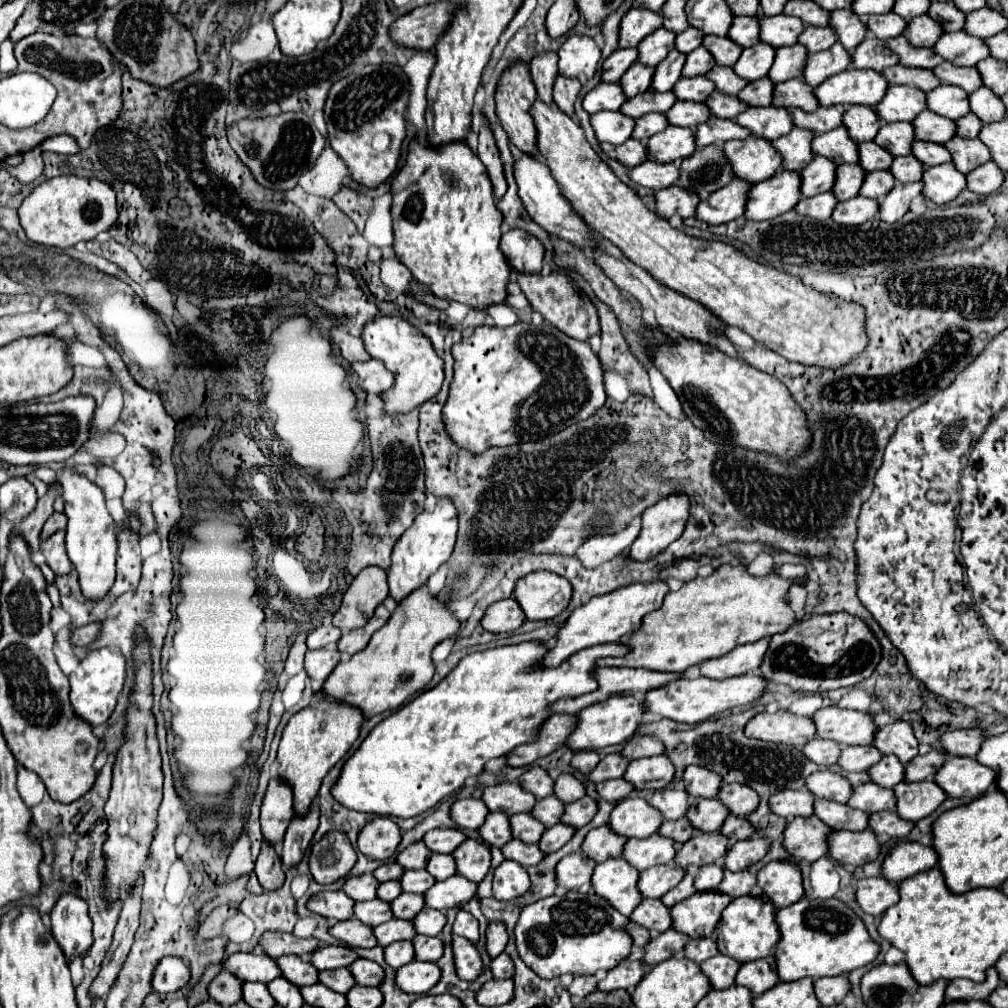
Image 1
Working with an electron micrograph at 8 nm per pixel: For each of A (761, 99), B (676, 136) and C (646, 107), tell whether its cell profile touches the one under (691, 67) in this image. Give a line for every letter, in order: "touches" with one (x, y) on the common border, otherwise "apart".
A: apart
B: apart
C: apart

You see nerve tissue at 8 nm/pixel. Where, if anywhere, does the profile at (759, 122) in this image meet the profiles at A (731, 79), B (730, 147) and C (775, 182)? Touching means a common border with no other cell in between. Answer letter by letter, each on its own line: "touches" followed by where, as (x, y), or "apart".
A: apart
B: touches (761, 138)
C: apart

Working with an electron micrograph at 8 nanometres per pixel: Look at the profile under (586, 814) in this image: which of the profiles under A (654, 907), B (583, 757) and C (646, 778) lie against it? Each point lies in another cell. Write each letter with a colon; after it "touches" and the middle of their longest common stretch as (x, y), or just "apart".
A: apart
B: apart
C: apart

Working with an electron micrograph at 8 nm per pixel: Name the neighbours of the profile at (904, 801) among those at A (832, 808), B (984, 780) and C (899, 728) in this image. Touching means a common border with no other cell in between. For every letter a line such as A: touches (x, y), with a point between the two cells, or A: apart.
A: apart
B: touches (940, 787)
C: apart

